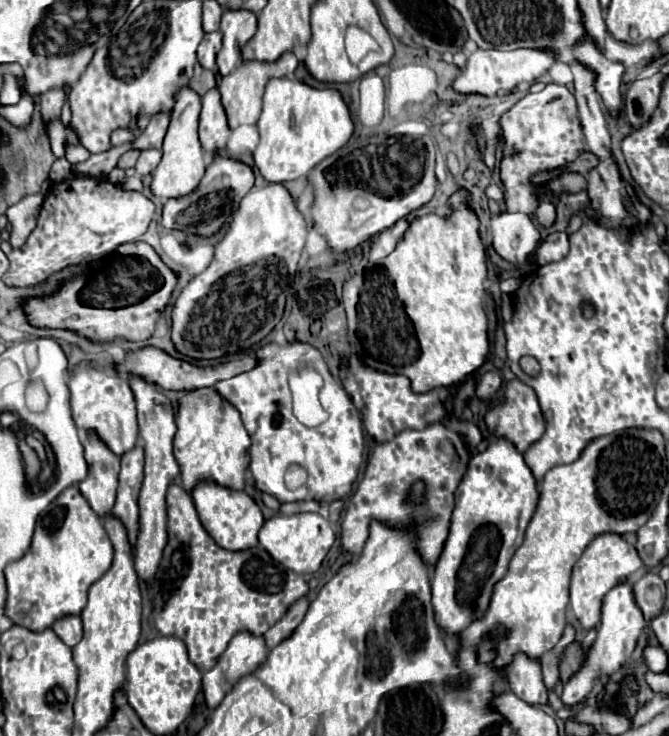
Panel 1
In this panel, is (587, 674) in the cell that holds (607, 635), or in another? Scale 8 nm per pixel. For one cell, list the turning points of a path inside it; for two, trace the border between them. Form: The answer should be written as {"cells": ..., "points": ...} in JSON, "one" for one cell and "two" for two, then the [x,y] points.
{"cells":"one","points":[[599,654]]}

